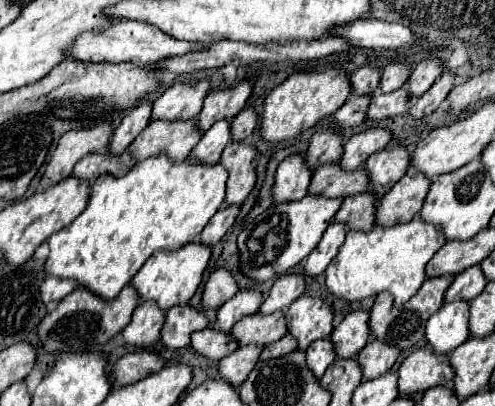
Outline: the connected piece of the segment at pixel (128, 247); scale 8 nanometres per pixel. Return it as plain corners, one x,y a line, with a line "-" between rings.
158,153
140,161
124,177
102,175
94,181
88,207
82,211
82,215
48,239
50,255
46,261
46,273
60,279
76,279
78,285
84,285
106,301
112,301
152,253
160,249
178,249
198,239
204,225
224,203
226,181
228,171
220,163
204,165
194,159
174,163
166,153

